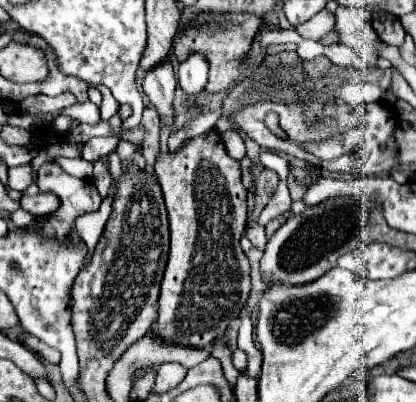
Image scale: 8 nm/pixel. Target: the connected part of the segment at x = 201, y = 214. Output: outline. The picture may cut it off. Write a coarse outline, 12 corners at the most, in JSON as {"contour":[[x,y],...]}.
{"contour":[[209,130],[159,154],[151,334],[207,348],[251,290],[247,190]]}

